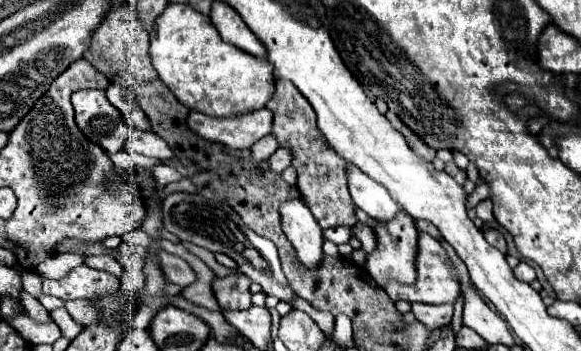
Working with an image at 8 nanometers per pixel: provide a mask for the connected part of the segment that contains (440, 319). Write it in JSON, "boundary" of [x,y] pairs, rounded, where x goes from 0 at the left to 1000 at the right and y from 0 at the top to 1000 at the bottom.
{"boundary":[[[707,866],[707,889],[714,906],[735,934],[749,940],[776,920],[781,875],[776,866]]]}

